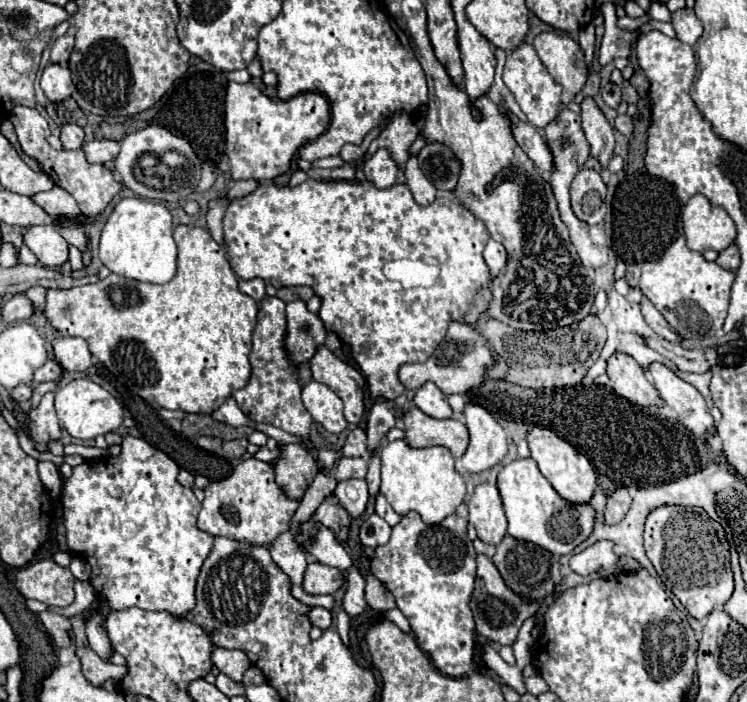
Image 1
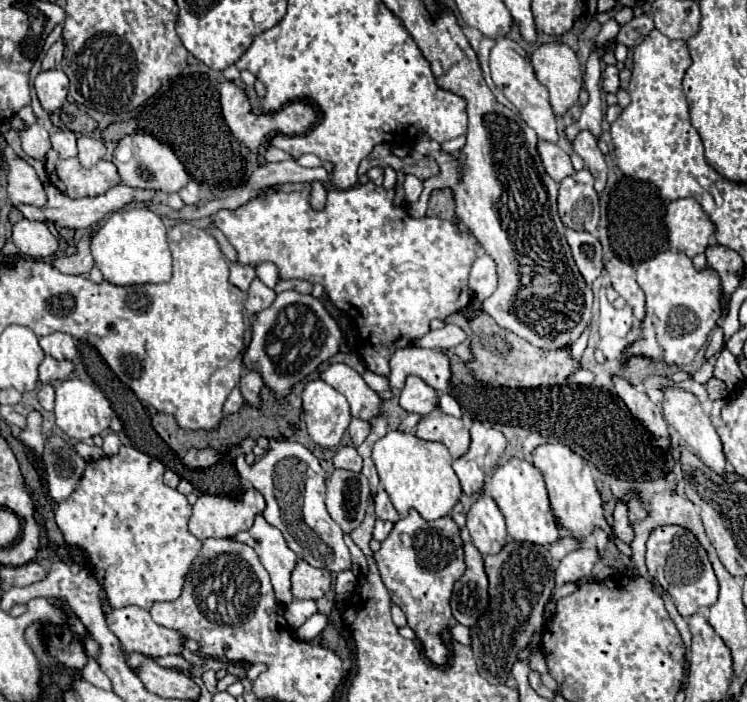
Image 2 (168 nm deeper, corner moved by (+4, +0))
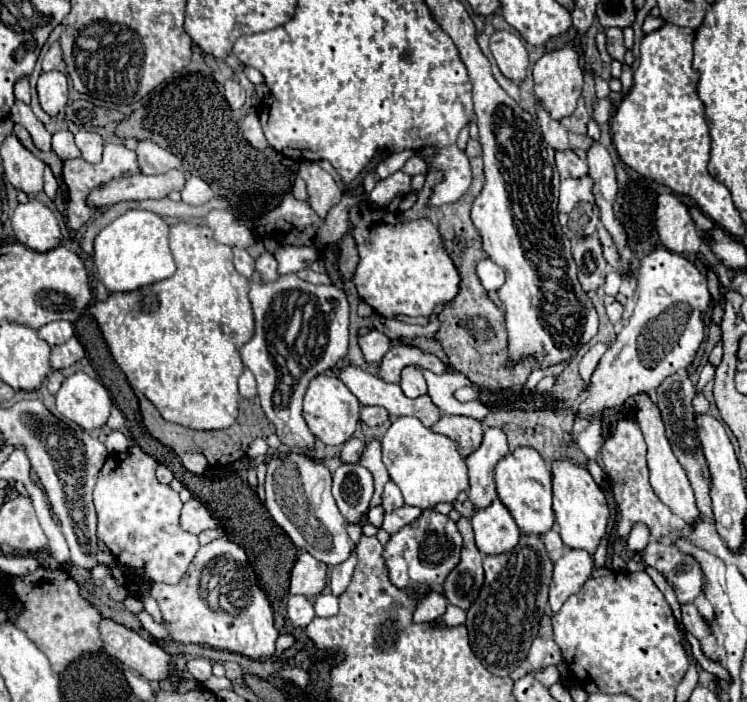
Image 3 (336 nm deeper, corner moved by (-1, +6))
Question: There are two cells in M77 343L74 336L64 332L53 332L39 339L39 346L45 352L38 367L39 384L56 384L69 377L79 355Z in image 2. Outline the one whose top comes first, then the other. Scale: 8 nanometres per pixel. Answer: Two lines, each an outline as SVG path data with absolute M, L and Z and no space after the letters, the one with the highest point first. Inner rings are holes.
M53 332L48 336L42 336L39 339L39 346L45 355L50 355L56 360L73 360L78 359L77 339L64 332Z
M45 355L44 360L38 367L39 384L56 384L61 380L67 379L74 371L75 362L73 360L56 360L50 355Z

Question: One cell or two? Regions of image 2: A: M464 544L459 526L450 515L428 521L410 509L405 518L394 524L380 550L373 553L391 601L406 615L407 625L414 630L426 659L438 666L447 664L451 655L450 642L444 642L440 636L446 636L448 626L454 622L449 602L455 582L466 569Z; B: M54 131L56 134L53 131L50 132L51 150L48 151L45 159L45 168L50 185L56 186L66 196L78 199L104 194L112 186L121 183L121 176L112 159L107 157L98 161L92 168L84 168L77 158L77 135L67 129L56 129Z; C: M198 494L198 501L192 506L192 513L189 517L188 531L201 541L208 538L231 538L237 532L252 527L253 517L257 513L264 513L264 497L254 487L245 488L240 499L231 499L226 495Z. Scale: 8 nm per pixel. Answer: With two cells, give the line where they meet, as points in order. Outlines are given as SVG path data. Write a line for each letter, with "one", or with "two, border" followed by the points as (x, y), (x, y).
A: one
B: two, border (51, 149), (63, 158), (76, 157)
C: one

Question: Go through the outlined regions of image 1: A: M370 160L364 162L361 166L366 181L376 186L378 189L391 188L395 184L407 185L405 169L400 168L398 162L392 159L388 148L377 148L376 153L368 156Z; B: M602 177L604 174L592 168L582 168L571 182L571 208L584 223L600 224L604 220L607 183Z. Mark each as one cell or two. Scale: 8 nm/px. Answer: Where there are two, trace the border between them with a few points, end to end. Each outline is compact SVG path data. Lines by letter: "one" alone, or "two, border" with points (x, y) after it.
A: one
B: one

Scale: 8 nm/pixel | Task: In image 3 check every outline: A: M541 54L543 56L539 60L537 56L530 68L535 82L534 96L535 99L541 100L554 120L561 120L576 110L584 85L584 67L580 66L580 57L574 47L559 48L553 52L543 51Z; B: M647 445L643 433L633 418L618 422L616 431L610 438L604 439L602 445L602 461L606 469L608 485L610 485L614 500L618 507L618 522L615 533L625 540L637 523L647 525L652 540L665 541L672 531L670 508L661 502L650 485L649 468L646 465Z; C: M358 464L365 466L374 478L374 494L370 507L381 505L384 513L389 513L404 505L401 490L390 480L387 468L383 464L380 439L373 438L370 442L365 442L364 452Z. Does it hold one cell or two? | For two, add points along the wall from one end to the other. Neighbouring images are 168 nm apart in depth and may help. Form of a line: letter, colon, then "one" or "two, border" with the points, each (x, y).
A: one
B: one
C: two, border (389, 478), (382, 490), (381, 504)

